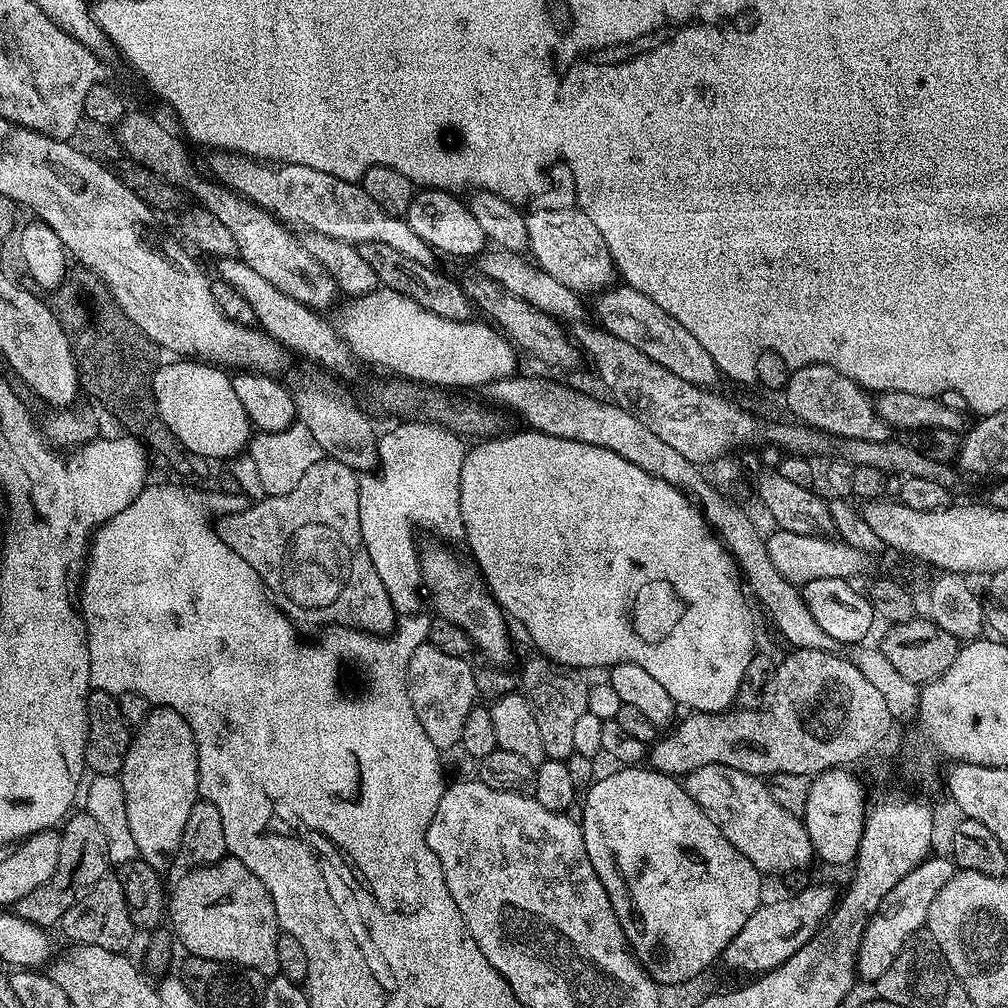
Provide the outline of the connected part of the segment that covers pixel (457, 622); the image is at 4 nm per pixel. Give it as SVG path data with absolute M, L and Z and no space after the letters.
M432 544L426 552L421 551L419 555L422 588L427 595L428 592L432 595L432 604L436 607L435 615L439 619L454 622L454 626L462 626L462 630L466 630L466 634L472 639L475 651L481 652L485 661L496 666L507 665L507 660L514 656L509 621L504 609L488 591L484 577L467 559L459 560L448 548L439 548Z

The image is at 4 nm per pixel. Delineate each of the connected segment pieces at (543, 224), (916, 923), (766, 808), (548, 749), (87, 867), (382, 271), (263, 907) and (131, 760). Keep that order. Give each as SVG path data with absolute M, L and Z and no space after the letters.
M579 207L572 212L543 212L532 216L526 230L528 252L536 267L546 270L546 274L562 282L562 286L581 294L596 294L613 283L618 268L612 263L612 249L602 242L598 226L594 226Z
M947 855L935 856L922 861L913 872L906 874L906 878L902 878L902 882L898 882L898 886L894 886L894 890L890 890L890 894L886 894L879 910L869 920L858 955L858 976L861 981L874 982L878 978L882 978L882 974L886 974L886 970L890 970L890 962L894 962L894 958L898 958L900 951L927 925L930 904L934 902L934 898L938 898L938 892L942 890L942 886L946 886L946 882L950 882L950 878L955 876L958 871Z
M702 766L702 770L689 772L686 787L690 798L698 802L705 814L722 830L724 837L754 866L761 874L768 872L796 872L808 863L813 863L814 853L804 821L799 816L782 810L774 802L772 789L759 776L751 776L730 766Z
M532 656L523 664L521 693L526 697L537 719L541 732L545 757L566 761L574 753L574 729L582 714L588 711L587 696L590 687L579 669L568 668L564 664L554 663L547 657Z
M86 810L77 811L63 821L60 841L62 854L58 854L58 870L38 890L30 890L26 898L22 898L14 906L16 915L34 922L39 928L52 930L59 925L61 918L78 902L99 880L109 875L108 847L106 833L102 826Z
M362 242L358 245L362 258L370 262L370 270L374 270L377 281L390 290L398 290L398 294L406 294L406 298L414 298L418 306L422 306L430 314L445 316L451 320L473 319L474 309L470 298L460 288L455 279L451 280L444 272L439 272L432 264L414 262L414 258L406 258L394 246L386 246L386 242Z
M225 858L206 868L193 868L175 883L176 889L171 889L170 899L167 901L167 915L170 917L170 924L172 920L171 931L175 939L179 947L181 944L185 948L183 951L187 955L227 964L241 964L244 968L257 968L266 978L279 973L278 938L282 929L276 917L274 902L270 898L270 890L266 890L266 886L262 886L262 882L253 872L246 870L242 862Z
M167 706L153 707L151 714L134 732L132 745L126 754L126 762L118 773L126 798L126 818L130 821L130 832L134 834L134 844L139 859L150 866L164 870L171 865L175 855L180 851L182 830L186 830L186 818L194 810L200 786L200 767L196 739L182 714Z

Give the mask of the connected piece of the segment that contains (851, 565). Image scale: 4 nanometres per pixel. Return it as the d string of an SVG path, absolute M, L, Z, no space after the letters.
M772 530L772 533L767 533L766 545L768 548L768 554L770 556L770 562L774 564L774 570L778 570L778 574L782 574L782 578L789 580L791 584L797 586L803 586L810 582L818 582L818 578L838 578L839 580L851 581L852 576L860 576L868 568L868 560L870 560L869 553L862 550L856 550L854 546L850 546L845 540L839 538L833 538L832 536L811 536L810 534L790 534L790 530Z

